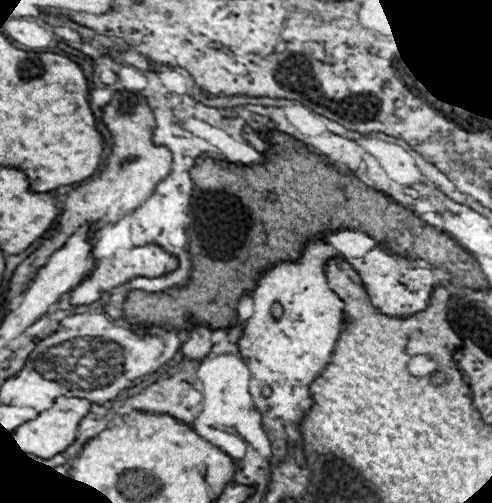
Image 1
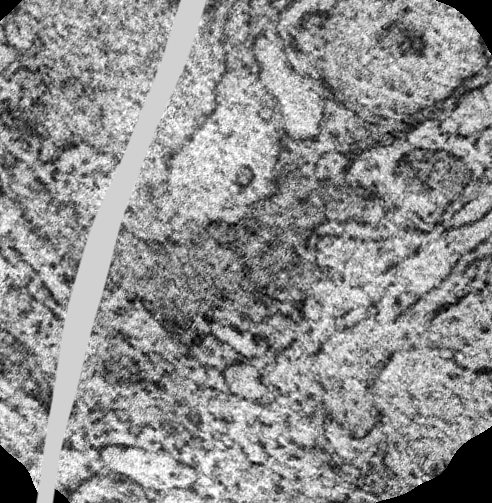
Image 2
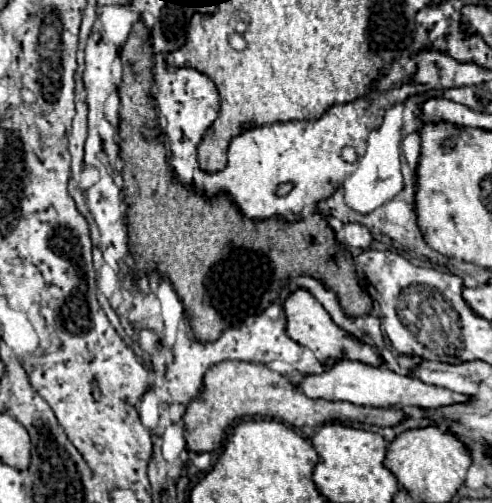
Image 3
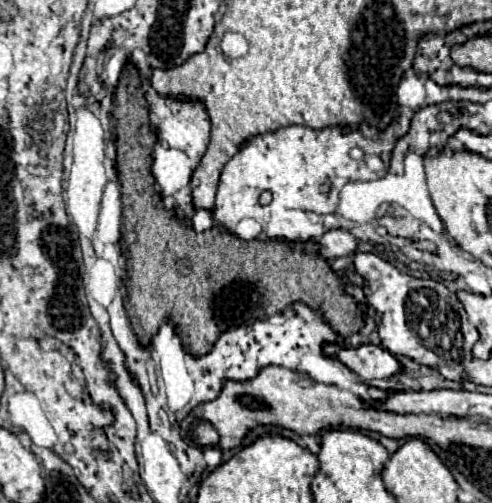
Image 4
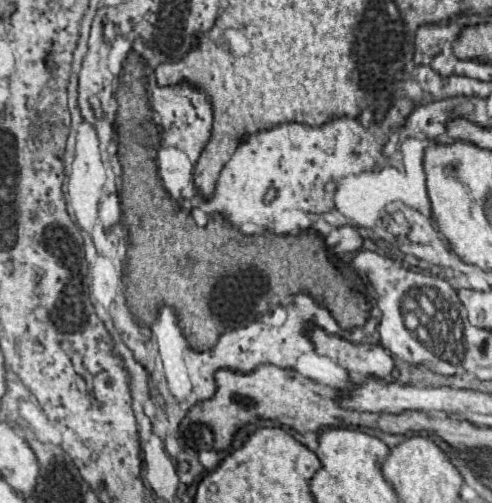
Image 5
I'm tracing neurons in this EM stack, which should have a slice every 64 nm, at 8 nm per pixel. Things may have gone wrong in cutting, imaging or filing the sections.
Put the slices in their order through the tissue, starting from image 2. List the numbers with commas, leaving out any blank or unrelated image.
2, 3, 1, 5, 4

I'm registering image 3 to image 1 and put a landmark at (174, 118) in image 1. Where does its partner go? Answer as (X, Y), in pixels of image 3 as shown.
(179, 387)

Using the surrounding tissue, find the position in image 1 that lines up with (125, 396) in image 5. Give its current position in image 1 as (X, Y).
(199, 69)

